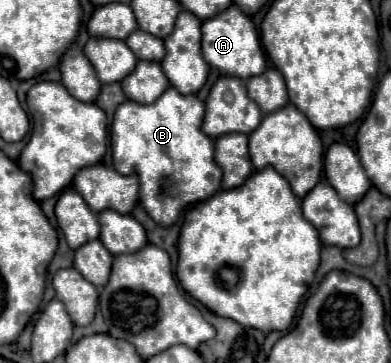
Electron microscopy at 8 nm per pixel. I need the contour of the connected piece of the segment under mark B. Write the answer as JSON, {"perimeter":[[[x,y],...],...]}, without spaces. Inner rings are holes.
{"perimeter":[[[171,86],[155,100],[155,104],[135,104],[133,100],[127,100],[115,112],[111,124],[113,168],[123,174],[139,176],[139,200],[147,214],[161,226],[171,226],[185,206],[203,202],[221,188],[221,168],[213,160],[213,138],[201,132],[203,114],[205,104],[197,96],[183,96]]]}

